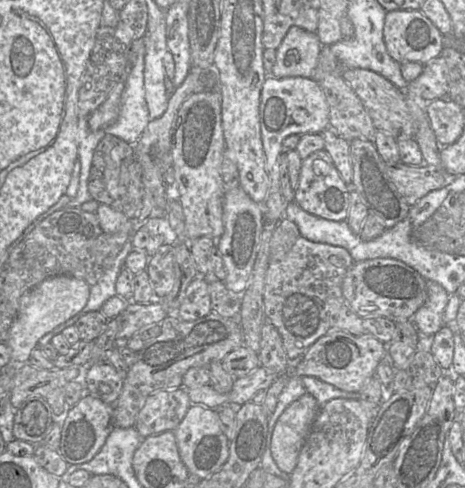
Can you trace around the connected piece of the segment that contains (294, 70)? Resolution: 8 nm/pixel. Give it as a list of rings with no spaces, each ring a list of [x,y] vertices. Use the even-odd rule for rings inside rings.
[[[291,27],[276,49],[276,60],[270,76],[312,78],[322,48],[316,33]]]

